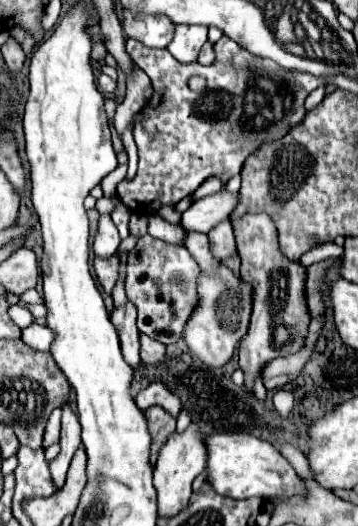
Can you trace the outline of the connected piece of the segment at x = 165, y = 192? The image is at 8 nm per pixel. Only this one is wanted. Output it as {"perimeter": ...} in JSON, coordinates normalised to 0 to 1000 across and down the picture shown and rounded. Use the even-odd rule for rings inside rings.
{"perimeter":[[[620,70],[598,86],[603,116],[587,127],[564,127],[553,120],[531,120],[531,124],[503,120],[475,101],[464,101],[464,93],[425,93],[374,74],[352,78],[352,93],[369,116],[419,146],[427,165],[419,192],[402,200],[399,215],[391,211],[397,226],[374,240],[374,268],[385,276],[385,298],[391,298],[385,329],[369,344],[341,344],[330,352],[330,375],[352,394],[369,394],[374,401],[419,394],[436,378],[447,378],[453,390],[497,386],[520,367],[547,363],[592,333],[615,333],[626,344],[665,333],[687,298],[704,287],[715,287],[743,268],[793,260],[810,241],[832,238],[832,230],[849,226],[855,215],[849,188],[883,165],[911,162],[911,150],[872,146],[855,139],[799,135],[749,112],[737,116],[726,108],[709,108],[637,70]],[[670,139],[682,139],[687,158],[698,158],[698,173],[654,173],[665,165]],[[536,143],[575,146],[575,173],[542,177],[525,169],[525,150]]]}

